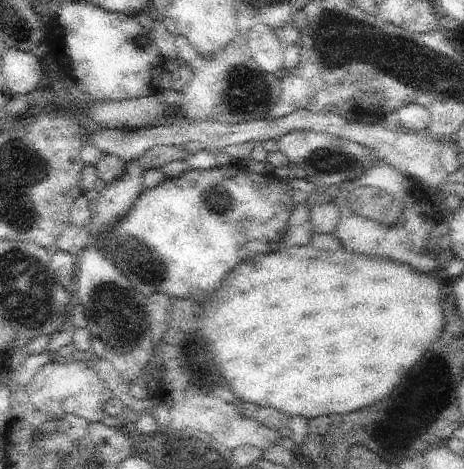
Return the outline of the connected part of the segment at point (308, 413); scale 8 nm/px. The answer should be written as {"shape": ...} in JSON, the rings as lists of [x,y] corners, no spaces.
{"shape":[[[312,244],[283,247],[282,250],[258,254],[242,262],[232,270],[230,276],[226,276],[224,284],[201,304],[202,318],[198,320],[198,334],[210,348],[208,352],[214,358],[214,364],[218,366],[222,378],[228,386],[232,386],[238,398],[254,402],[259,408],[271,408],[289,416],[303,416],[306,419],[323,415],[330,417],[332,414],[350,414],[350,410],[360,410],[386,398],[394,390],[394,386],[402,382],[402,376],[406,376],[410,368],[420,360],[420,356],[438,341],[438,336],[445,326],[442,294],[441,282],[435,274],[422,274],[408,263],[398,262],[397,259],[368,256],[345,250],[343,247],[335,252],[317,250]]]}

